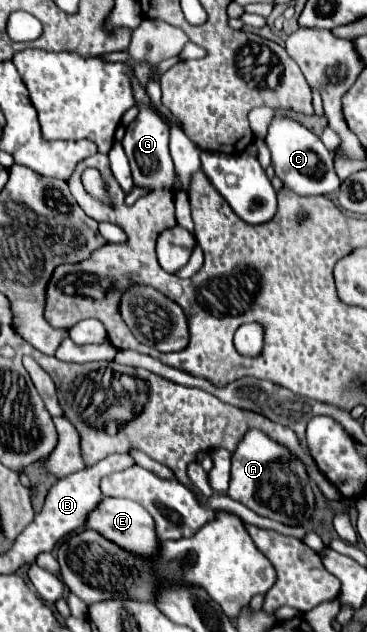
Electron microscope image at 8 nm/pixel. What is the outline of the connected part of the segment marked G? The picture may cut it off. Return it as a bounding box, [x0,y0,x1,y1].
[121,104,175,190]

